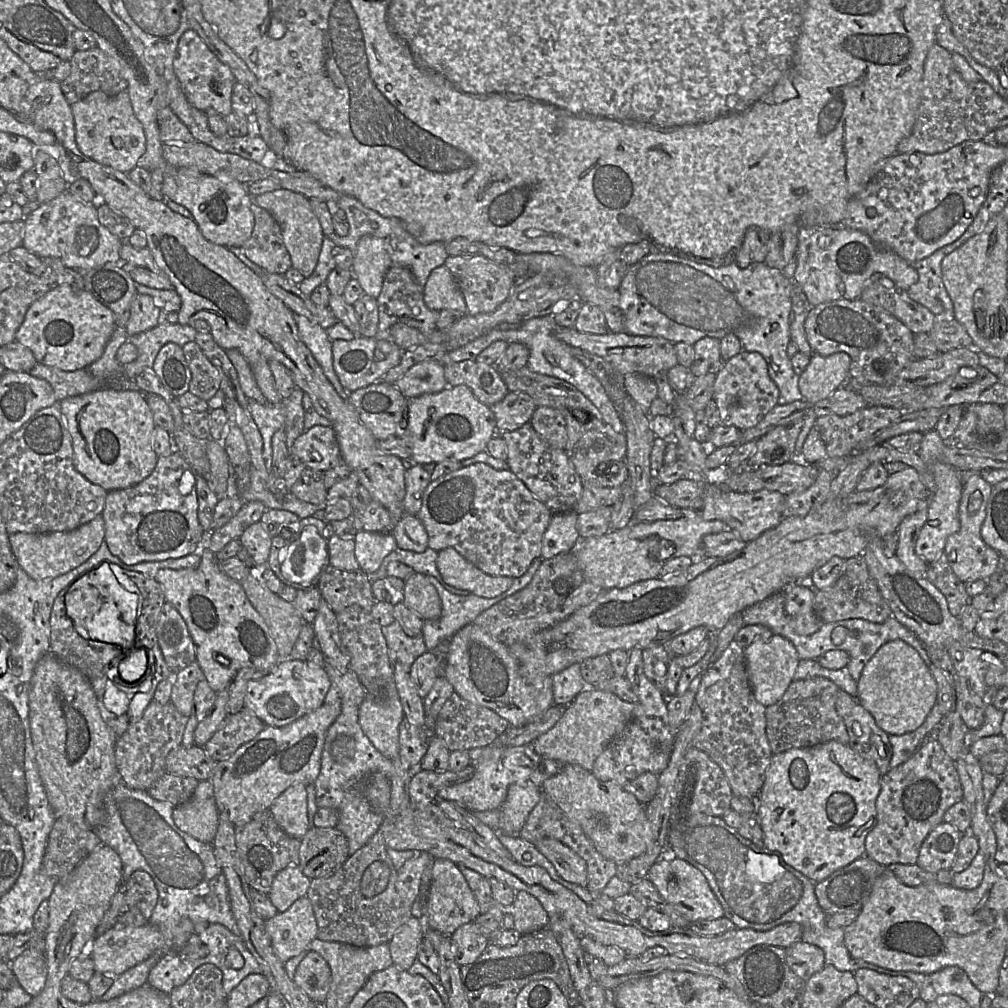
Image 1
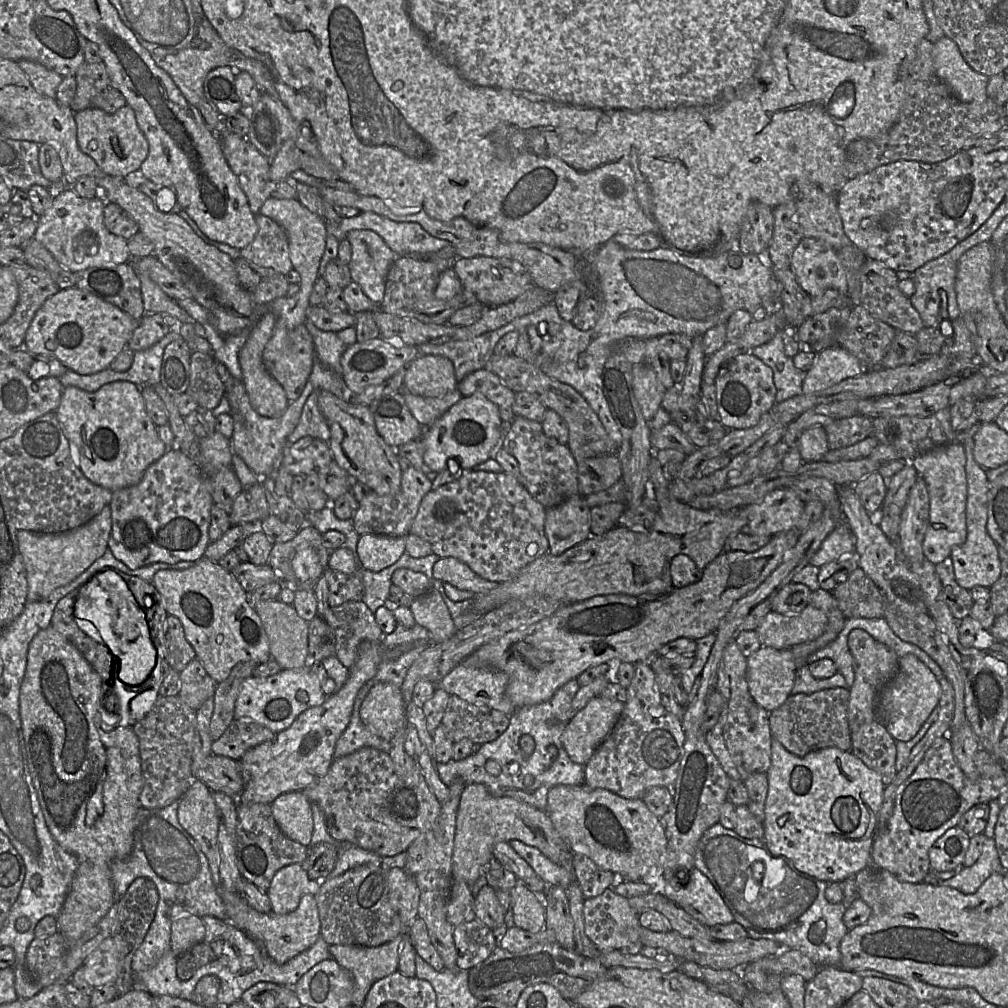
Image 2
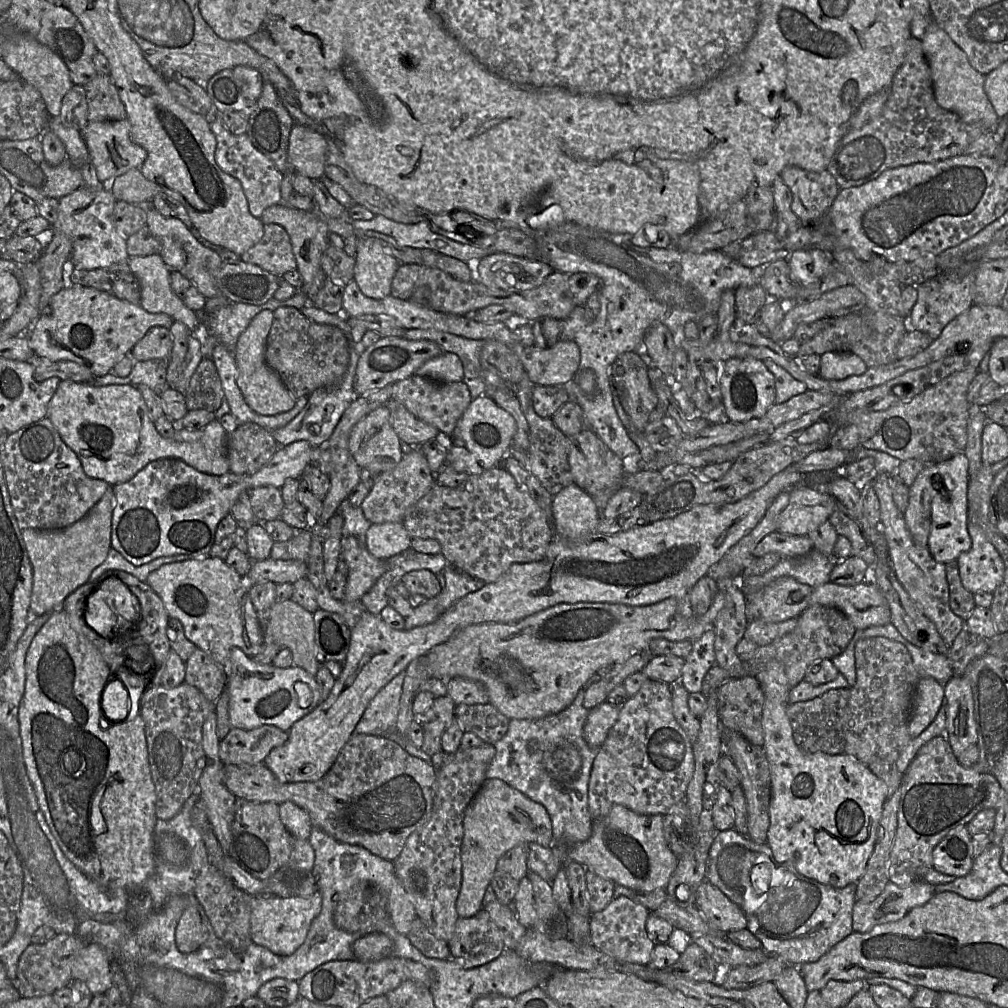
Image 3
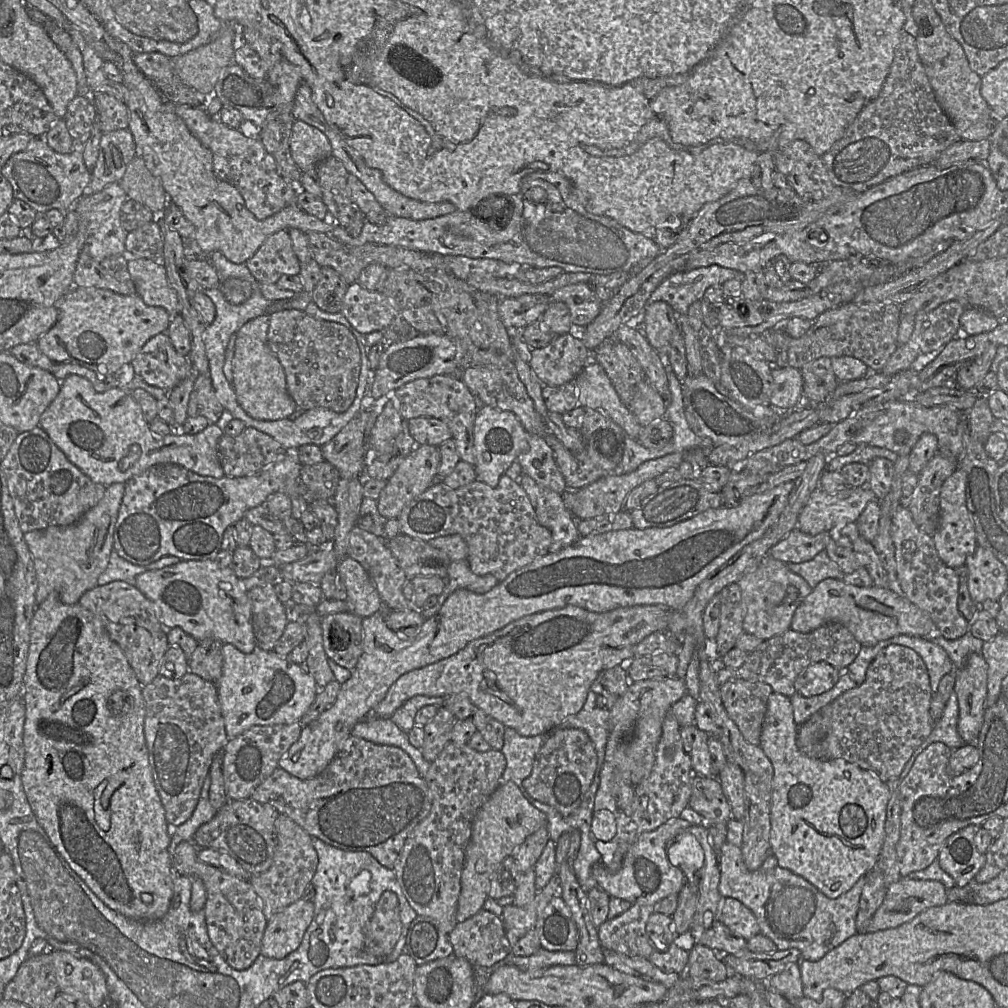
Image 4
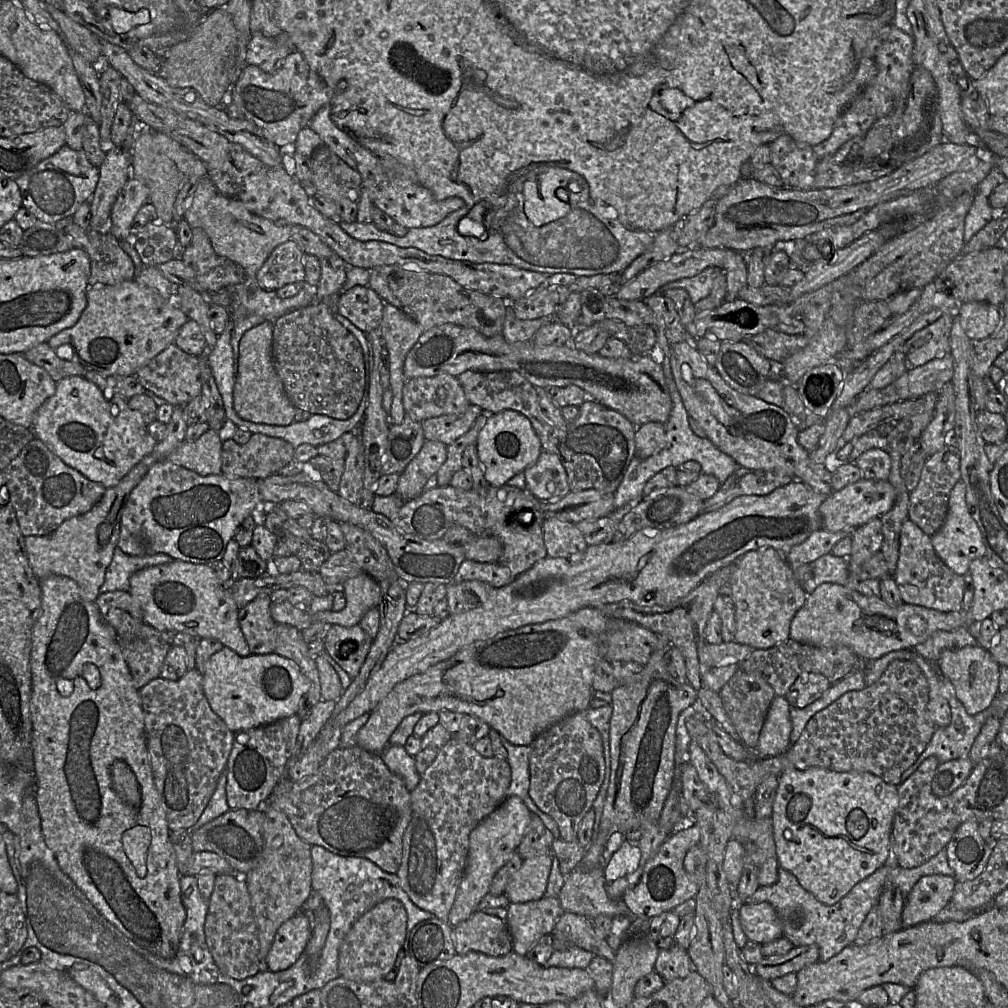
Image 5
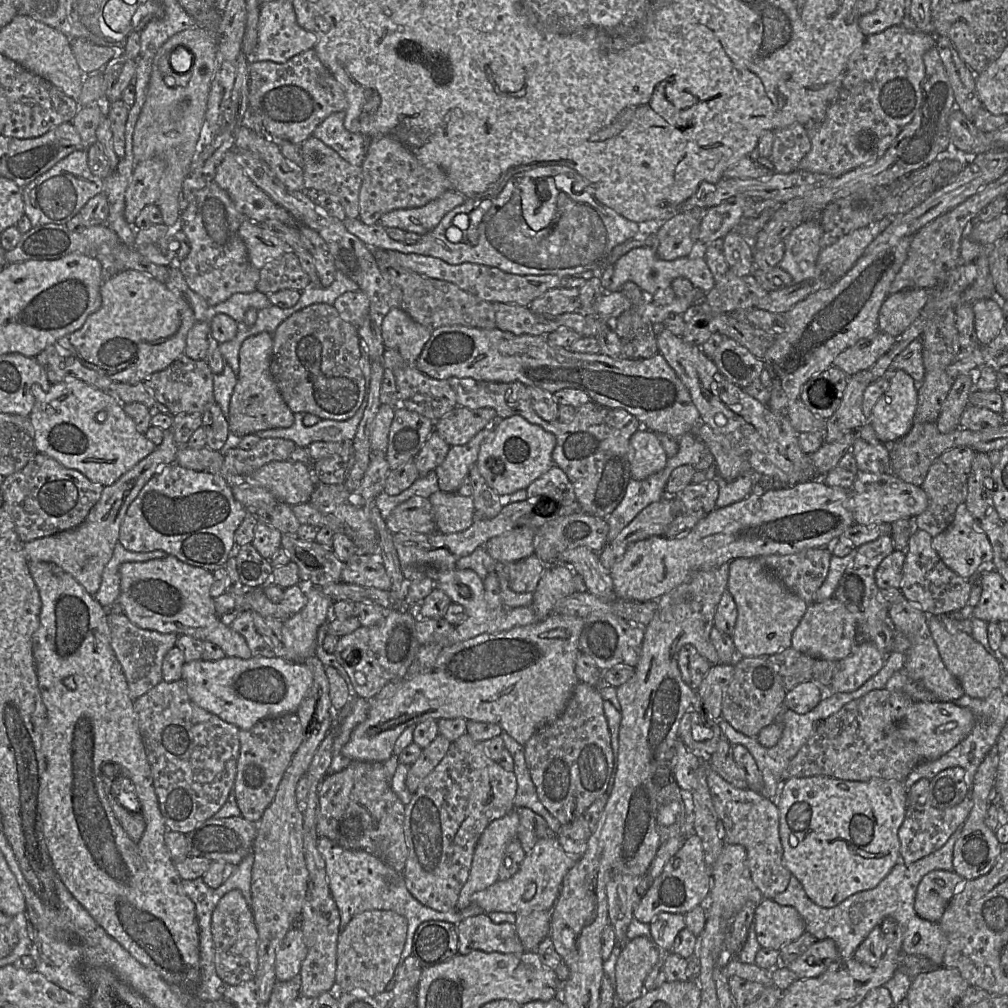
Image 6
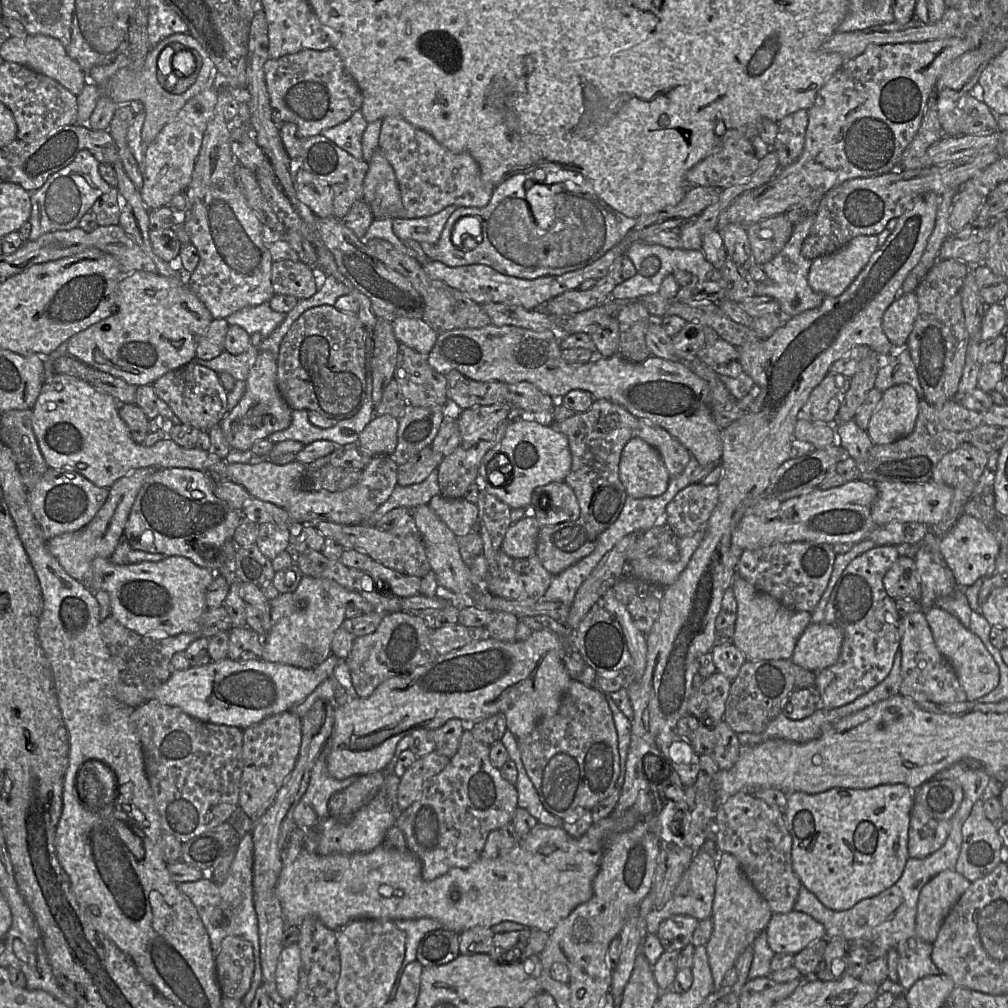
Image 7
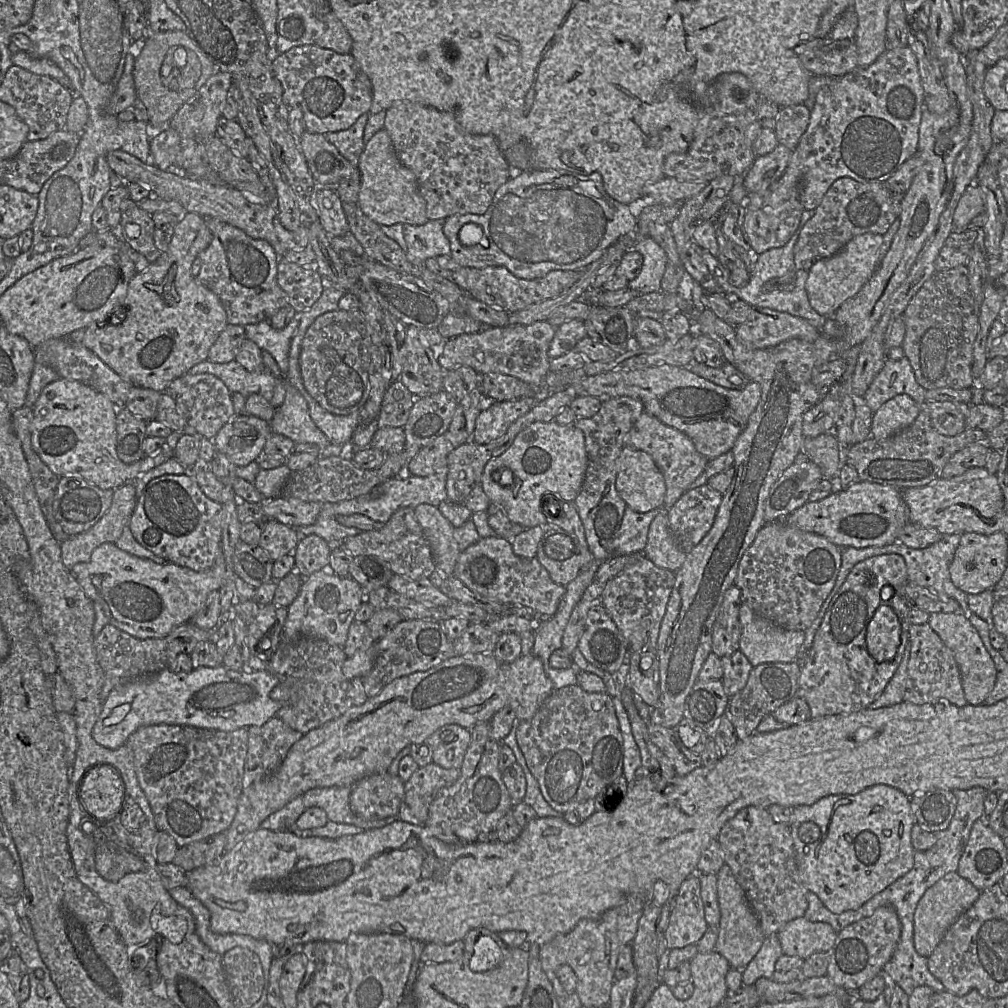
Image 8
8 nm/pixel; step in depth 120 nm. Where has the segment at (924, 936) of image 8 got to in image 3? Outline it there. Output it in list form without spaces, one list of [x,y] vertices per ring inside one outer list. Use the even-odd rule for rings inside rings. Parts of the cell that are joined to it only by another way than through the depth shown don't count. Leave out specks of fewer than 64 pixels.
[[[924,880],[906,887],[889,881],[881,894],[870,903],[854,904],[852,929],[864,933],[876,925],[898,921],[911,909],[926,904],[935,893],[935,885]]]

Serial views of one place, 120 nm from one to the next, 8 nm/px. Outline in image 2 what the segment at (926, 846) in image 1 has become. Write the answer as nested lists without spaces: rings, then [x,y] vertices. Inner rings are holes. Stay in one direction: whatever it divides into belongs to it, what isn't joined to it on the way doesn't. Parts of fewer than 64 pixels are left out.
[[[959,826],[948,829],[929,849],[931,872],[959,870],[963,867],[970,837]]]

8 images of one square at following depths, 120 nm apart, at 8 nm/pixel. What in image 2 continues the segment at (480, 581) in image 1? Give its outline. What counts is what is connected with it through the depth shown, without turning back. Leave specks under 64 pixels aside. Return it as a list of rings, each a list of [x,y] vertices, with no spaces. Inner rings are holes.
[[[455,557],[439,558],[433,566],[433,576],[457,589],[469,590],[475,594],[488,592],[498,586],[497,582],[486,580]]]

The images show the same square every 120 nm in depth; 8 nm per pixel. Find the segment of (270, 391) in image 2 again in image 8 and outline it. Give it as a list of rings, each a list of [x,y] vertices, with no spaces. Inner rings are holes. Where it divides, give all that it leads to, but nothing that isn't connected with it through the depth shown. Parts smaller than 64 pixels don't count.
[[[247,413],[235,414],[219,430],[213,442],[216,451],[225,454],[235,466],[246,466],[263,454],[264,445],[271,433],[269,422]]]

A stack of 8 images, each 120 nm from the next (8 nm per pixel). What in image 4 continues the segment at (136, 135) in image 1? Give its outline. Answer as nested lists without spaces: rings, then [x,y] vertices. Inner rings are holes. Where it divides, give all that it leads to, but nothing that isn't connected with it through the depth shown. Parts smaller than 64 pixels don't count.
[[[121,129],[104,133],[100,140],[99,156],[85,194],[101,191],[106,185],[119,182],[128,164],[137,156],[131,132]]]

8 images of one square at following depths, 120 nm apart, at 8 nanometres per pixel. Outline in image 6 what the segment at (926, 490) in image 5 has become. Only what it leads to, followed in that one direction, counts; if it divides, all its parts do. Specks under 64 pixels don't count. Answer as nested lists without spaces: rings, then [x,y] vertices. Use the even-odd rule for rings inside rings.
[[[956,447],[943,452],[934,460],[921,485],[927,495],[927,508],[915,518],[910,518],[916,529],[924,530],[935,537],[952,523],[957,507],[966,500],[967,479],[975,454],[969,447]]]

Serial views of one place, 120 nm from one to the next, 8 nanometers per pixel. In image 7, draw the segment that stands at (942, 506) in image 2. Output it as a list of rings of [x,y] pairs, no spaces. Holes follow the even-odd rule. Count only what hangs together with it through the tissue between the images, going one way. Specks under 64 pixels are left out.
[[[963,513],[954,526],[940,538],[940,552],[952,571],[958,587],[966,588],[992,571],[1000,551],[996,537],[985,525],[971,515]]]

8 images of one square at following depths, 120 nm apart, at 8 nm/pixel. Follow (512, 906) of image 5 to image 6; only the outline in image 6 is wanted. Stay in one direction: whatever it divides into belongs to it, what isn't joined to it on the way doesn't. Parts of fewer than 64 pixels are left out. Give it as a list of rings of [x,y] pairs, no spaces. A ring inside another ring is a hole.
[[[551,911],[517,914],[514,925],[525,952],[536,952],[542,940],[550,936]]]

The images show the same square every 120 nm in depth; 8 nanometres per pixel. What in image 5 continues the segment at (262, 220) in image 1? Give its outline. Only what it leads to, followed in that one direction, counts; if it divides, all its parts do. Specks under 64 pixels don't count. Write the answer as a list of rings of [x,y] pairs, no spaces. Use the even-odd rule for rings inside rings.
[[[292,239],[275,247],[256,274],[257,285],[264,290],[276,291],[286,284],[303,282],[303,254]]]

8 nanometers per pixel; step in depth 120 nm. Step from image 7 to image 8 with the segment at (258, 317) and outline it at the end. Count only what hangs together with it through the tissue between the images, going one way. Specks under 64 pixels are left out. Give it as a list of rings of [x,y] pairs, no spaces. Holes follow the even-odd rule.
[[[296,312],[292,320],[282,329],[273,328],[270,319],[244,325],[246,337],[254,341],[261,350],[266,350],[272,355],[281,376],[285,376],[288,371],[291,341],[301,317],[302,313]]]

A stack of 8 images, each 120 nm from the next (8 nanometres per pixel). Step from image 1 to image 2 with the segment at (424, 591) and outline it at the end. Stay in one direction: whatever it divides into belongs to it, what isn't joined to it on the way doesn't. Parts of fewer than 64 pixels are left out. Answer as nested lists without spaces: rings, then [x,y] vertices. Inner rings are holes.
[[[433,586],[424,594],[411,598],[409,609],[416,623],[430,632],[433,643],[443,642],[457,631],[447,605]]]

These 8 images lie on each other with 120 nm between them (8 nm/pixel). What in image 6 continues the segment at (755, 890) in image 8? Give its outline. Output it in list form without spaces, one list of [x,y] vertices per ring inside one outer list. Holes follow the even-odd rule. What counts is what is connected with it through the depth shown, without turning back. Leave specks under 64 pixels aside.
[[[707,764],[707,784],[716,813],[722,823],[724,844],[740,844],[747,851],[752,880],[763,897],[771,899],[785,891],[792,873],[783,863],[777,802],[749,788],[740,789],[722,778]]]

